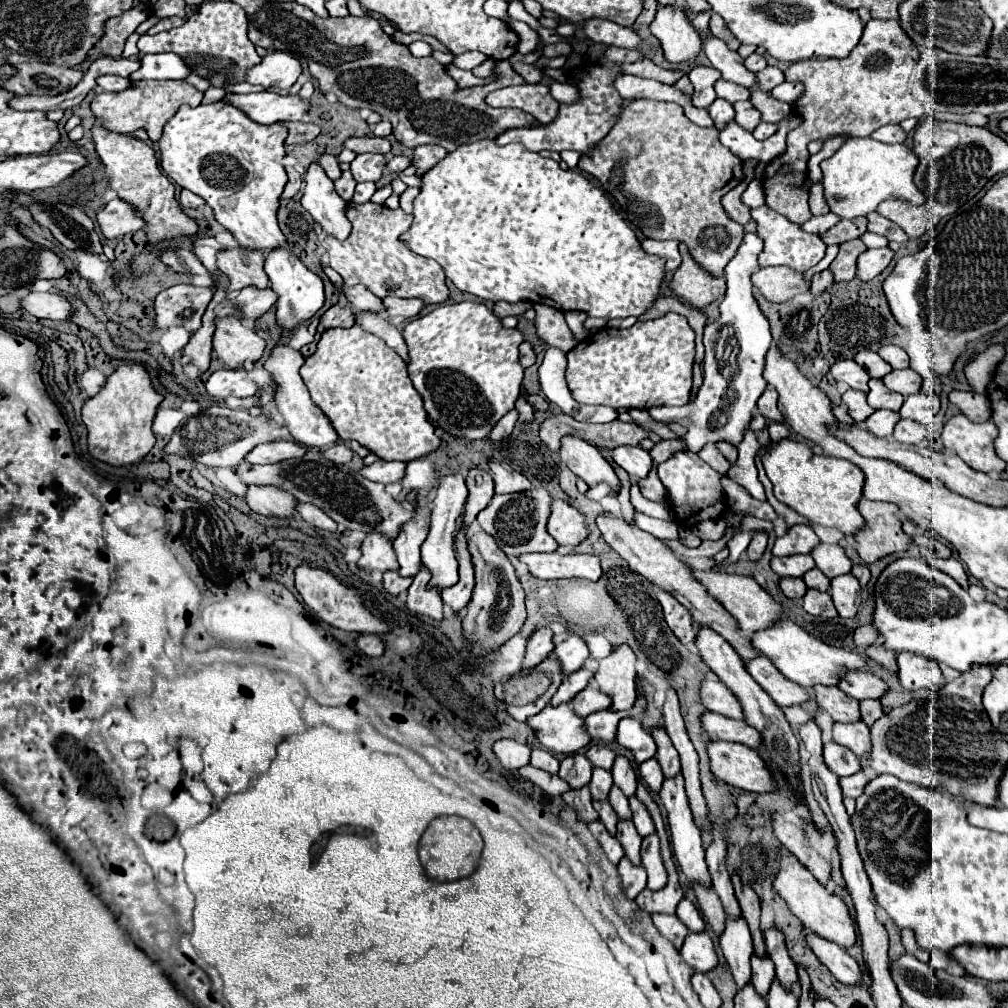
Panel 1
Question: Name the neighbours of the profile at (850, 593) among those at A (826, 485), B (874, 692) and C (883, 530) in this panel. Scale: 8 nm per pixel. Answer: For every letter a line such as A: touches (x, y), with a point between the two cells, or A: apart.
A: apart
B: apart
C: apart

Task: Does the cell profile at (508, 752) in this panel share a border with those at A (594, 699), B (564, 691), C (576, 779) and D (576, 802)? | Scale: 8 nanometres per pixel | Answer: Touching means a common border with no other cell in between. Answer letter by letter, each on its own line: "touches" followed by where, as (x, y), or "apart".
A: apart
B: apart
C: apart
D: apart

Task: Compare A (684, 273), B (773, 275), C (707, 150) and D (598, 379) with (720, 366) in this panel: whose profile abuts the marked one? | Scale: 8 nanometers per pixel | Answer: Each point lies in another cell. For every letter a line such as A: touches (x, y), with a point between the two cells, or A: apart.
A: touches (724, 290)
B: touches (751, 279)
C: touches (733, 255)
D: touches (668, 405)

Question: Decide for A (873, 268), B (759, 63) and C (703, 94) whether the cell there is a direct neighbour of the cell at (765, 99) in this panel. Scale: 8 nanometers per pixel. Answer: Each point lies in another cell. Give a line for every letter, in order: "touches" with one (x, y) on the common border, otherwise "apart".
A: apart
B: apart
C: apart

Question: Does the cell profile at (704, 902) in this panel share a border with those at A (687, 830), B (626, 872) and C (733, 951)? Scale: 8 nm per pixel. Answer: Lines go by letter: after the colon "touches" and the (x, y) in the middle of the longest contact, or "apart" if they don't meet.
A: touches (701, 885)
B: apart
C: touches (724, 927)

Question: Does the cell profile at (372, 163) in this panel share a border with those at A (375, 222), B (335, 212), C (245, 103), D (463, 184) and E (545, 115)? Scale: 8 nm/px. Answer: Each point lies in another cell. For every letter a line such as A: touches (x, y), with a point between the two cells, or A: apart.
A: apart
B: apart
C: apart
D: apart
E: apart

